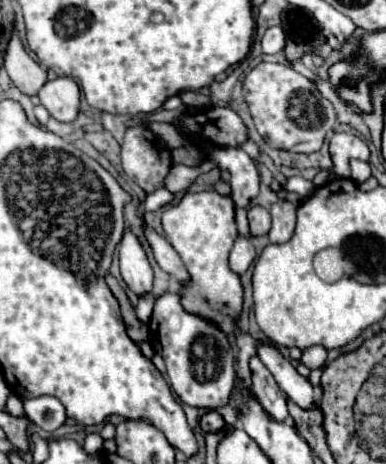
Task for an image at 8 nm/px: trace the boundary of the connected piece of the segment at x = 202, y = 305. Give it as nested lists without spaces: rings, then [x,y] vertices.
[[[215,192],[187,194],[175,206],[165,210],[163,230],[165,238],[177,250],[191,274],[191,284],[187,284],[181,294],[185,310],[199,314],[211,322],[217,322],[219,328],[227,332],[229,340],[233,340],[233,328],[237,326],[237,316],[241,312],[243,302],[239,274],[231,272],[227,264],[229,252],[237,238],[233,200]]]

